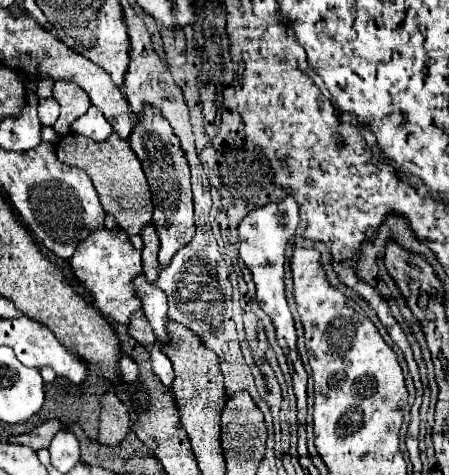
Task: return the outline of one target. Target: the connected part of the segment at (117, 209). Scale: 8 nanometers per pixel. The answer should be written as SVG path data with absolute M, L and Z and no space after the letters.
M70 132L56 146L56 154L62 164L82 168L90 176L106 214L114 216L118 226L122 230L126 230L130 236L140 234L144 230L144 226L152 222L154 204L152 204L152 194L148 188L146 176L142 172L142 164L138 160L138 156L132 152L130 144L126 140L120 140L120 136L116 136L116 132L104 142L94 142L80 134Z

